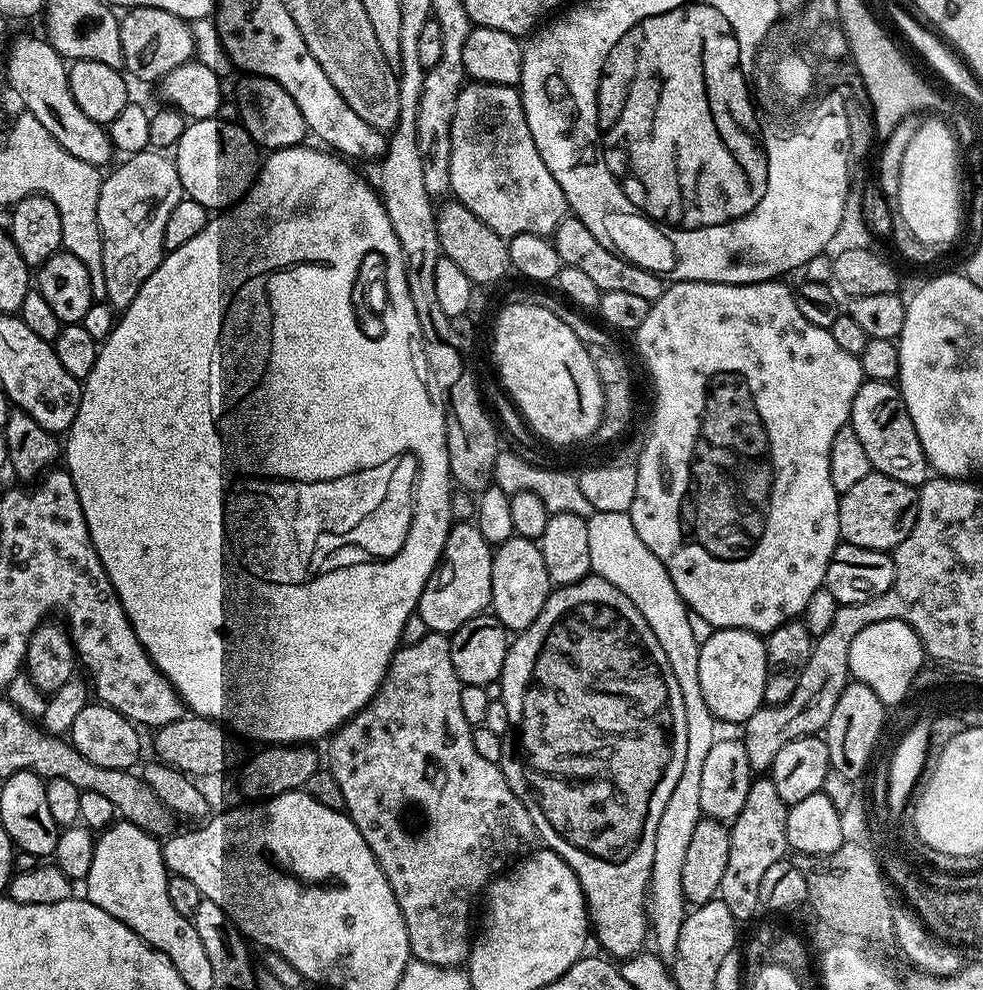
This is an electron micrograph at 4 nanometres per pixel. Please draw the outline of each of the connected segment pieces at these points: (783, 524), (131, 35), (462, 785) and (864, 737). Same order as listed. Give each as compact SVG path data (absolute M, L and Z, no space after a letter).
M779 279L764 280L760 284L707 284L701 280L669 283L664 289L662 298L651 301L646 319L642 321L642 326L636 328L634 339L636 339L636 348L640 351L641 358L648 363L648 372L652 375L653 386L656 387L656 413L652 416L652 433L648 436L648 445L640 452L640 461L635 461L634 464L638 478L638 490L634 490L634 502L627 513L634 522L634 530L638 530L638 538L642 538L642 542L646 542L646 546L650 546L650 554L654 554L654 558L658 558L662 562L662 566L666 566L666 570L670 574L670 582L674 582L674 590L678 590L678 594L684 599L690 611L700 614L706 622L712 624L713 629L741 628L757 634L769 634L784 623L795 621L806 610L813 594L825 587L824 579L826 570L830 566L830 558L834 554L837 544L841 543L840 527L838 526L840 496L834 482L830 482L830 446L834 442L834 434L838 434L838 430L842 430L849 423L854 394L858 394L861 384L866 379L860 368L859 359L854 354L846 354L846 350L842 350L842 346L838 346L838 342L834 342L829 329L814 326L814 322L802 318L802 313L798 310L795 291L791 287L787 288Z
M130 8L119 17L120 37L122 38L122 58L129 77L137 76L140 80L163 80L170 70L189 63L194 56L194 38L191 23L161 8Z
M429 632L422 642L414 642L414 646L401 646L397 648L388 663L388 669L384 675L384 681L380 684L380 689L374 694L372 701L368 703L358 714L351 716L341 728L337 728L330 737L332 745L326 752L326 760L330 765L334 779L338 782L338 787L342 790L345 798L346 814L358 826L362 838L370 846L386 882L390 882L390 890L394 890L394 898L398 898L398 906L402 910L402 918L406 922L406 934L408 935L408 950L415 959L442 966L443 968L460 968L468 959L470 951L470 935L468 936L468 911L472 908L472 899L476 895L483 893L487 889L490 881L501 875L509 867L508 859L515 852L523 853L531 840L536 836L536 827L532 825L530 814L526 806L510 790L510 786L504 777L504 771L499 764L486 762L474 750L472 741L473 725L466 722L462 715L462 698L460 697L461 683L458 674L454 670L454 662L450 658L451 639L442 632Z
M849 682L840 692L838 702L834 702L834 714L822 735L828 744L828 762L830 768L845 775L850 781L859 781L859 776L868 768L872 760L872 751L880 740L880 731L884 728L886 706L870 690L870 686Z

